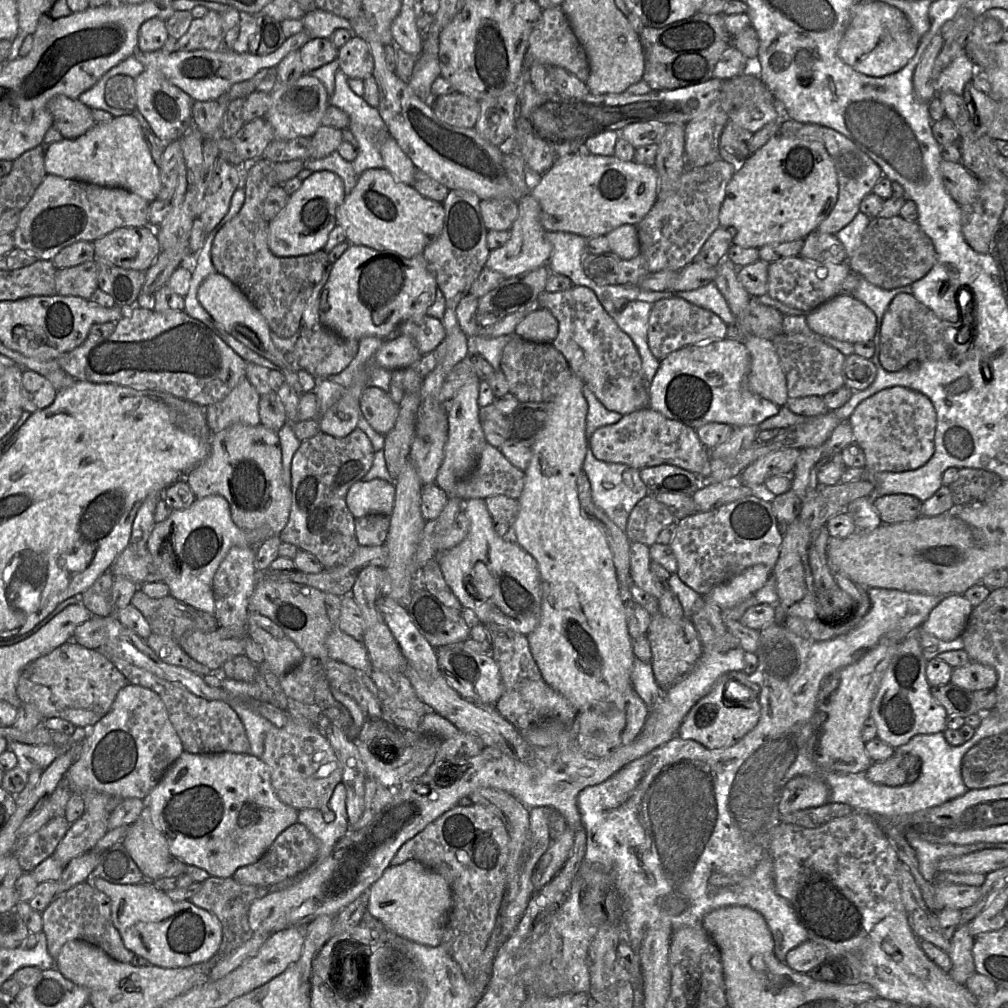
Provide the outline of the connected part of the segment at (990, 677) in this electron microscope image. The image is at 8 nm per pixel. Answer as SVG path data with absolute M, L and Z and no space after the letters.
M971 661L953 668L950 683L969 691L993 689L997 683L997 673L990 666Z

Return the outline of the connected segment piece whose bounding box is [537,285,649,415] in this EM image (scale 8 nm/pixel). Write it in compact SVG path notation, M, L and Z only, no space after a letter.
M573 285L561 292L544 291L538 296L537 303L539 308L548 309L558 320L559 331L552 345L564 355L572 373L583 380L585 386L608 410L626 415L649 407L648 383L645 380L638 349L607 313L593 290Z

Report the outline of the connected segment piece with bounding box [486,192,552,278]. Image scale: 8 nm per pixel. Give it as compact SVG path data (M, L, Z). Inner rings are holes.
M529 192L518 201L517 205L518 216L509 230L509 239L502 247L491 250L486 262L486 267L503 274L505 278L548 266L552 252L552 245L545 237L545 230L540 223L538 201Z

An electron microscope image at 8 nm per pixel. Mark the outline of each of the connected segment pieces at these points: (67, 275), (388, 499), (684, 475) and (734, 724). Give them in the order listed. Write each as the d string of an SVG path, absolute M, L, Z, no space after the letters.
M95 260L57 269L55 273L55 294L89 299L96 288L98 288L98 277Z
M383 479L355 482L346 494L346 504L355 518L369 515L390 515L396 487Z
M667 464L640 469L640 477L651 491L690 497L705 486L702 475Z
M743 671L721 676L715 685L702 696L684 718L677 737L694 740L708 749L724 749L736 744L759 722L761 705L760 689Z

